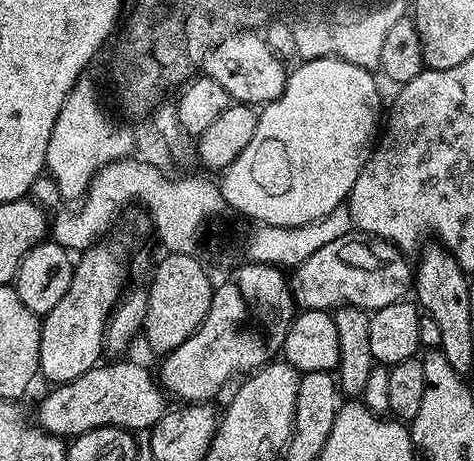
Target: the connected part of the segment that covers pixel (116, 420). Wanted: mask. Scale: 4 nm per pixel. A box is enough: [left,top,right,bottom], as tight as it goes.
[36,362,167,440]

